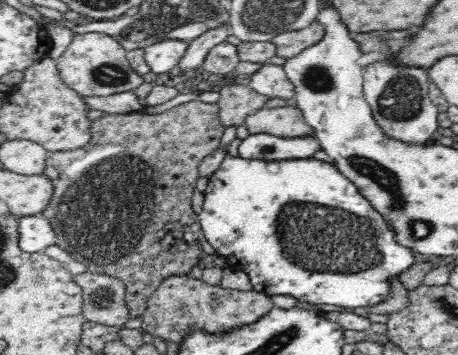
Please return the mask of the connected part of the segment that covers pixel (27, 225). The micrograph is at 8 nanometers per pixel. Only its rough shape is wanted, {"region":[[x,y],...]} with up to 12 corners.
{"region":[[39,214],[18,221],[18,246],[40,253],[56,245],[48,219]]}

